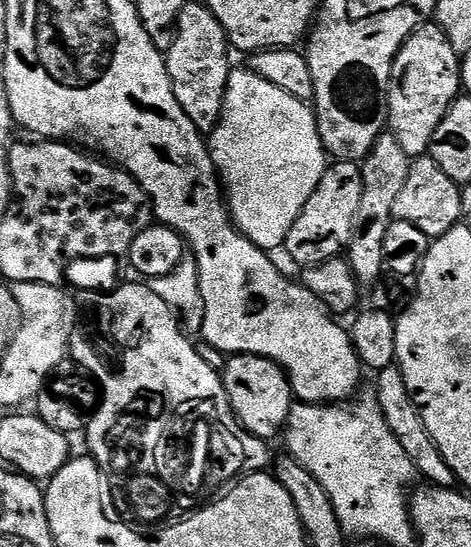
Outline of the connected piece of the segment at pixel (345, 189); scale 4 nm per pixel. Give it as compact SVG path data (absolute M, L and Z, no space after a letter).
M332 161L318 181L318 189L310 193L310 201L298 213L298 221L284 239L283 250L296 263L315 265L325 263L327 259L343 256L347 252L352 236L356 234L356 225L362 205L362 173L360 163L356 161Z

